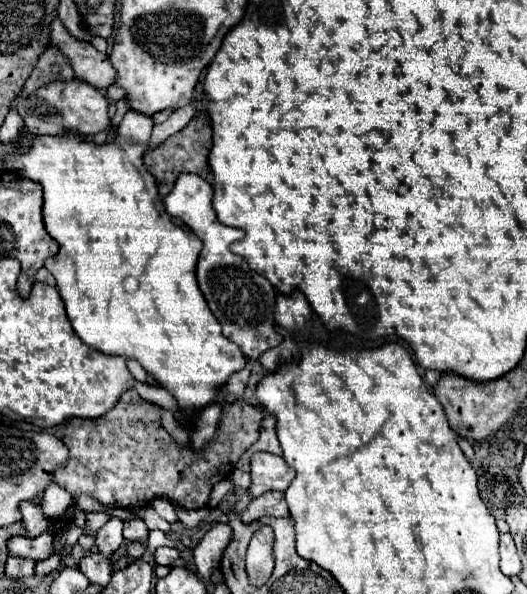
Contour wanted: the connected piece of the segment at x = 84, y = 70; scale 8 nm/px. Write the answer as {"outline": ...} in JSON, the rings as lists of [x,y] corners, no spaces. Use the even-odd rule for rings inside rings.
{"outline":[[[55,18],[55,22],[51,22],[49,28],[51,28],[49,44],[63,52],[63,56],[69,60],[77,80],[89,82],[91,86],[95,86],[99,90],[109,88],[113,84],[115,70],[113,70],[107,54],[95,50],[85,40],[71,38],[69,30],[63,26],[63,22],[59,18]]]}

